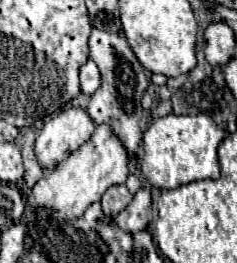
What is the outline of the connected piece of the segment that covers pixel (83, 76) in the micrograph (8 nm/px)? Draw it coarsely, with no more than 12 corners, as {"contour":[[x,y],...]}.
{"contour":[[89,59],[79,69],[81,91],[93,95],[101,85],[97,65]]}

